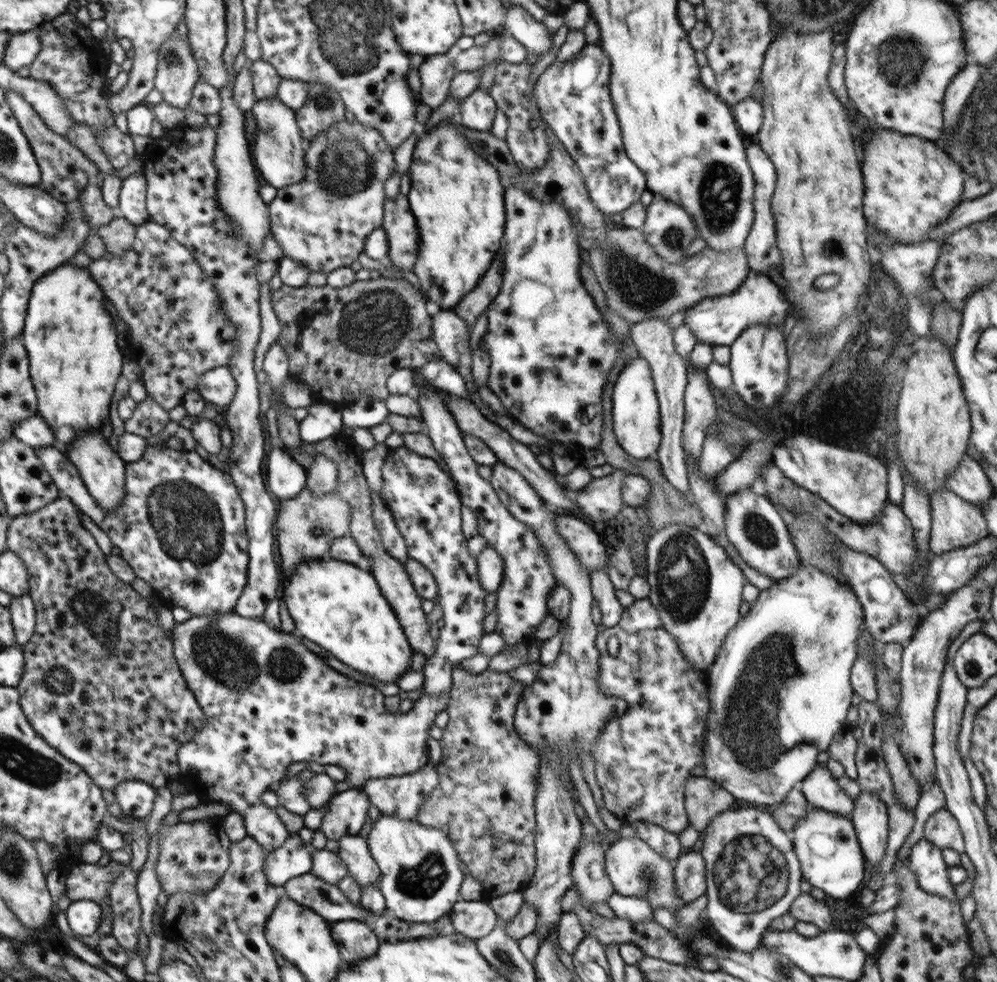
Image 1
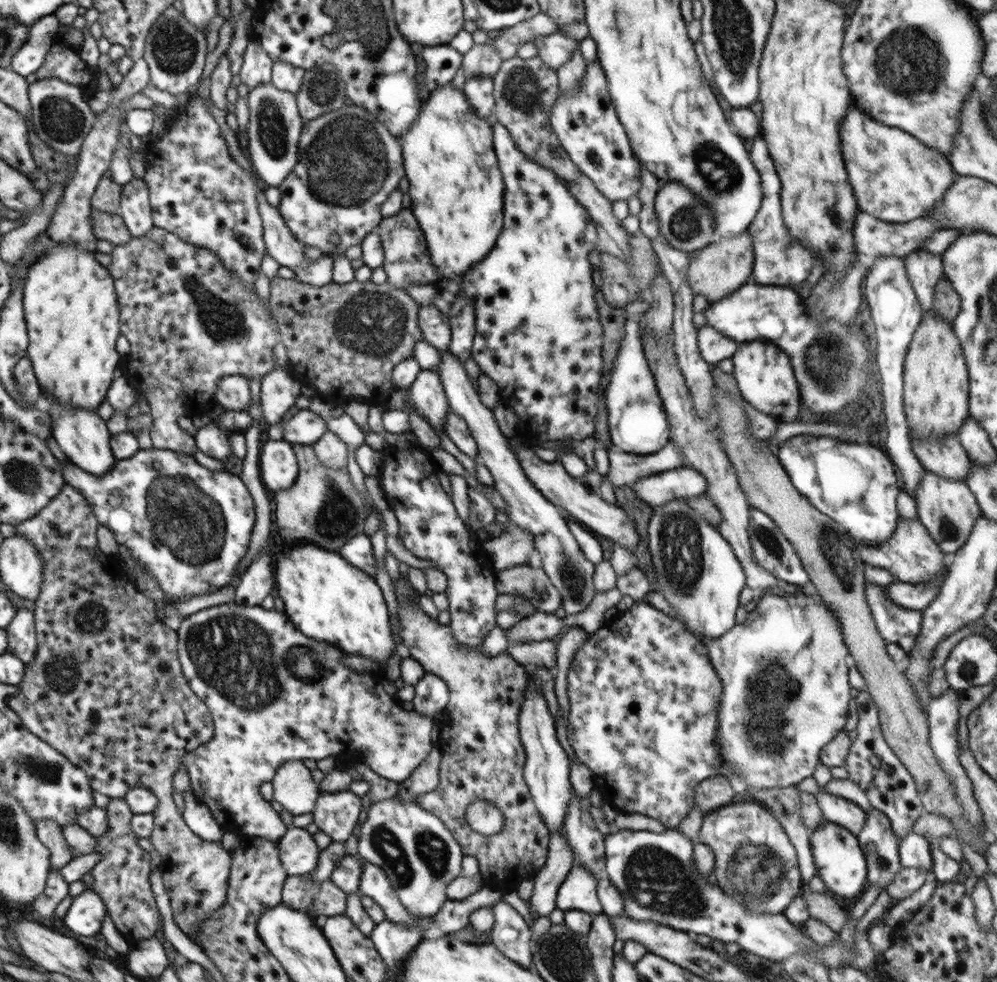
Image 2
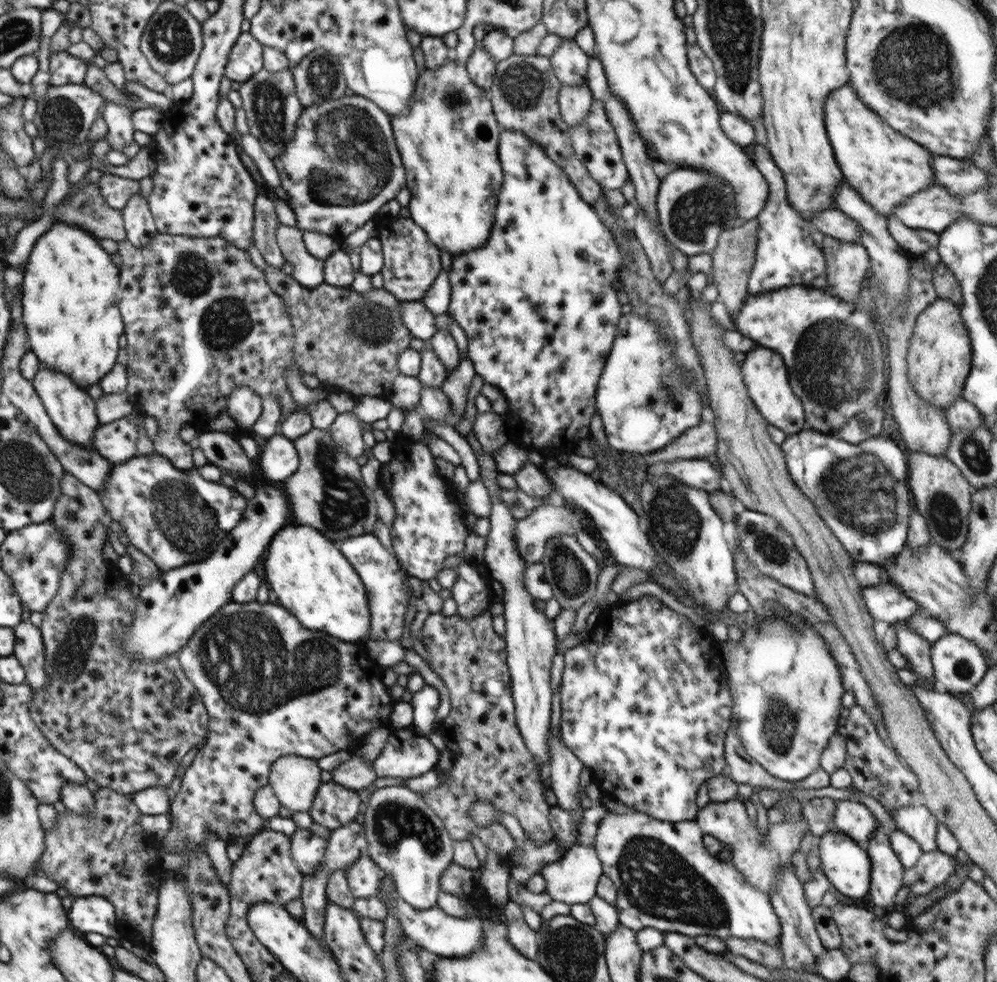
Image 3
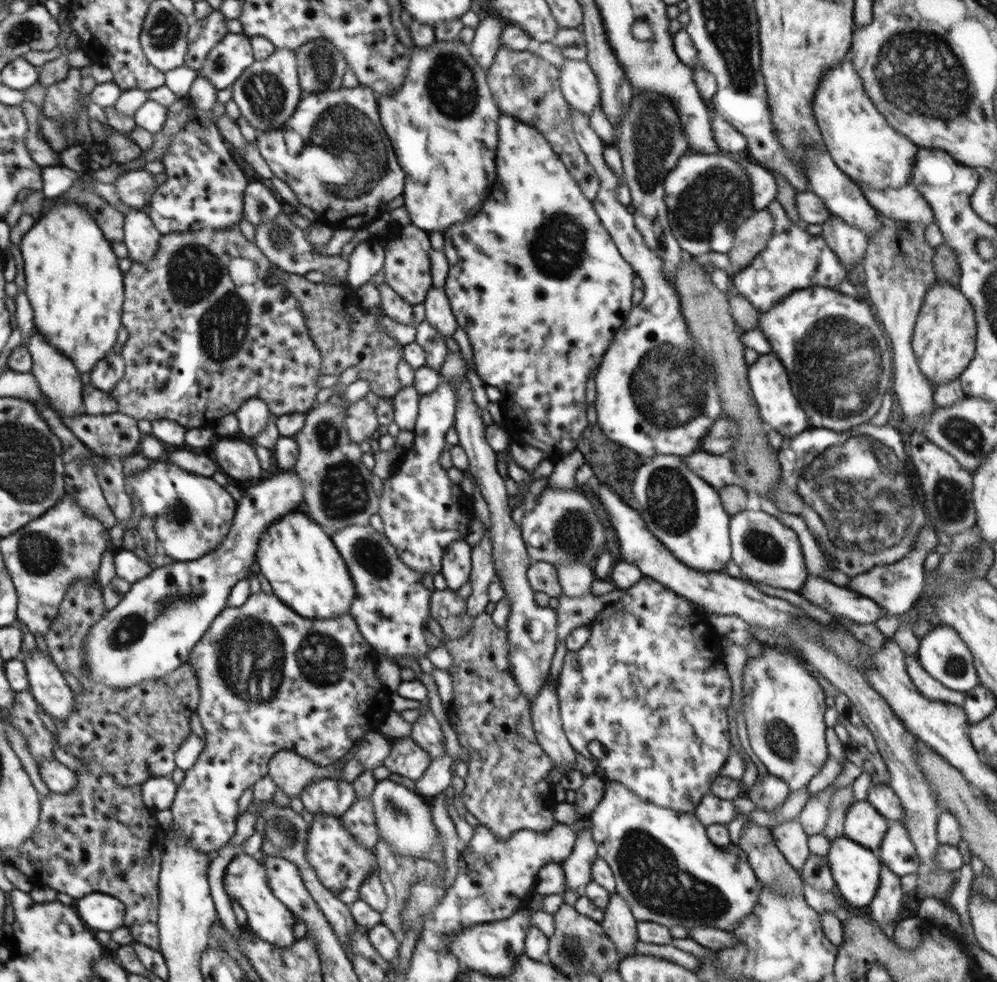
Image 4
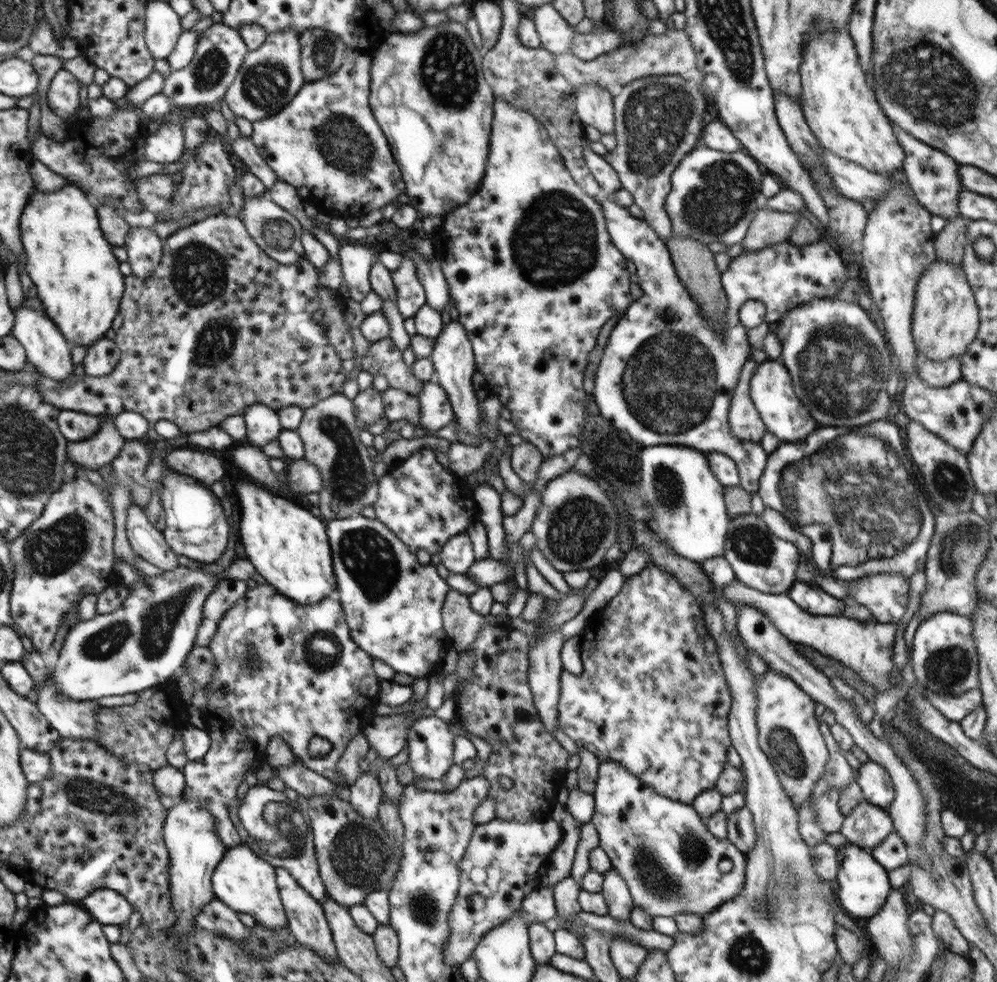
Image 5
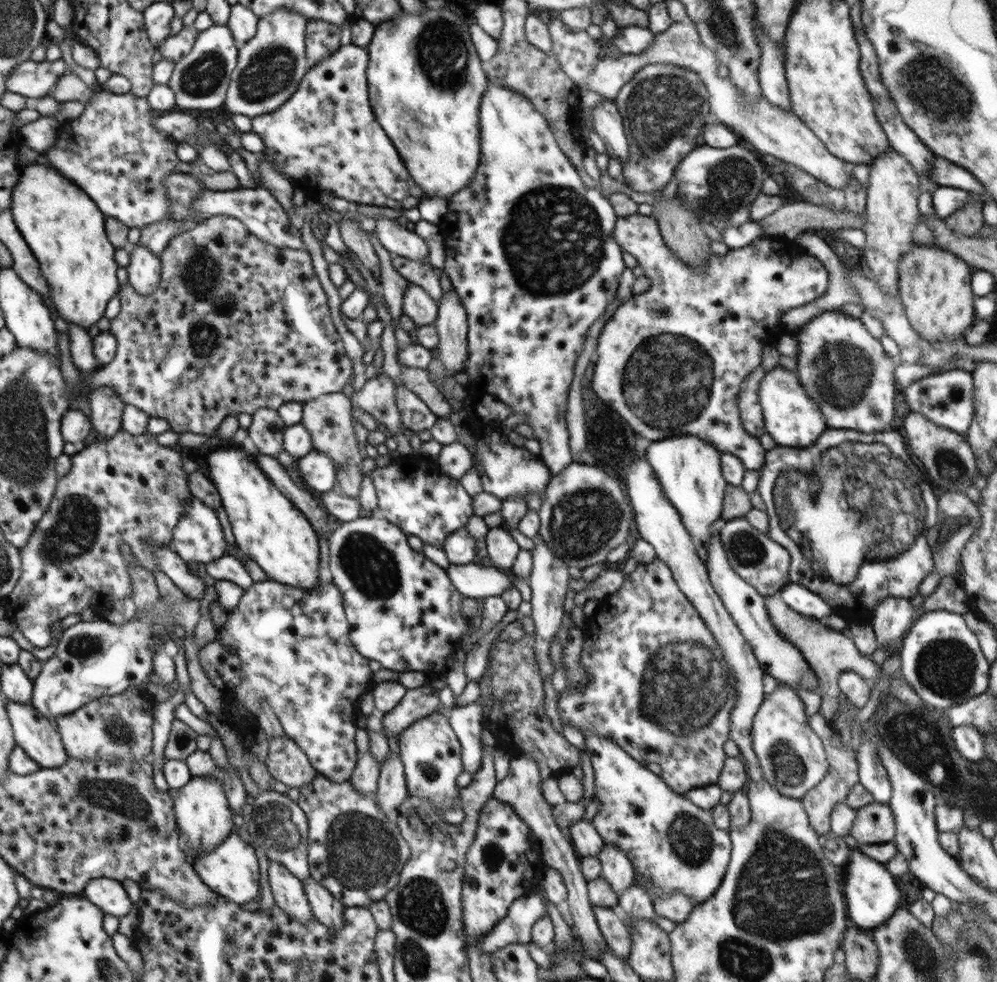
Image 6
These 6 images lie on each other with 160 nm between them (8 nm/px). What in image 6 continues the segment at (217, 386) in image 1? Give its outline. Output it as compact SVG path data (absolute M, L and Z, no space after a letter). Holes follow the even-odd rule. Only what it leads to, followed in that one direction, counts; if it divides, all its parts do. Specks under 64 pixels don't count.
M259 408L252 415L248 445L255 451L276 459L284 449L283 432L287 426L277 410Z

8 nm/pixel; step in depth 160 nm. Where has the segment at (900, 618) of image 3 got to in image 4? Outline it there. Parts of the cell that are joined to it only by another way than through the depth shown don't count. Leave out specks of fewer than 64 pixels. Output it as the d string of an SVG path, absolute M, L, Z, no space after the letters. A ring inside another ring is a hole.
M820 577L806 578L806 583L798 594L829 612L834 618L845 616L858 624L864 624L874 623L885 616L881 604L866 596L862 597L862 594L854 594L852 590L835 586Z

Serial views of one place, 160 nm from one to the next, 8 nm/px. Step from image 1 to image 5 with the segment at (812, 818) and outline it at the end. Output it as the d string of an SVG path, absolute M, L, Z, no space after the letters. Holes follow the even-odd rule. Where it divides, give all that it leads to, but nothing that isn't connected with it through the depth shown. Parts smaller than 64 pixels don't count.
M848 843L837 848L838 900L844 910L856 919L873 917L884 904L890 889L888 871L874 860L870 850Z

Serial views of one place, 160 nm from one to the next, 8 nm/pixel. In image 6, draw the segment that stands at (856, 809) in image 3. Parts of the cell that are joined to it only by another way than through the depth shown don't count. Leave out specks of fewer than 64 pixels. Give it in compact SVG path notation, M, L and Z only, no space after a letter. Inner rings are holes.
M874 802L856 811L851 828L855 843L877 845L894 840L895 818L888 804Z

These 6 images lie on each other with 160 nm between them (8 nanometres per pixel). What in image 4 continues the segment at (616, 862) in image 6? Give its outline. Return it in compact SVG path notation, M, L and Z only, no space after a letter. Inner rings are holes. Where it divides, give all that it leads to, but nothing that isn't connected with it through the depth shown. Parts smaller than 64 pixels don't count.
M614 893L609 897L609 903L603 909L605 917L601 926L608 939L614 943L616 953L622 959L635 955L634 947L639 940L637 934L637 921L633 917L630 907L618 894Z

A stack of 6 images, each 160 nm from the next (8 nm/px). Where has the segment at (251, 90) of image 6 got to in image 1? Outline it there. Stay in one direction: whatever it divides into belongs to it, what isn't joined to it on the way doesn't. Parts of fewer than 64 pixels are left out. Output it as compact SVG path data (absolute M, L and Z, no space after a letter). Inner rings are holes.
M278 98L274 101L256 100L252 108L256 121L256 137L251 144L251 154L255 168L268 184L277 189L290 184L298 184L305 177L305 140L296 121L296 112L282 103Z

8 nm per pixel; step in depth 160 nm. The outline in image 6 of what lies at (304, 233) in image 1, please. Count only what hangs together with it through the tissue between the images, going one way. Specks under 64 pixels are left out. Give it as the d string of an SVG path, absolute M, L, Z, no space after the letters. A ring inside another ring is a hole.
M354 44L340 46L336 53L321 58L318 64L309 68L293 96L283 106L252 119L252 131L262 139L268 158L296 184L304 184L313 191L327 190L358 205L385 206L399 211L418 207L426 196L404 166L393 140L374 117L367 85L368 63L368 52L364 48Z

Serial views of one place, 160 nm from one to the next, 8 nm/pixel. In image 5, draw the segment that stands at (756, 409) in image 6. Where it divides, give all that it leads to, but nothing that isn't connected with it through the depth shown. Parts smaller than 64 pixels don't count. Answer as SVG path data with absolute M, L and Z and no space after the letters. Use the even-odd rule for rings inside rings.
M748 359L742 367L728 413L730 432L738 440L760 443L767 431L750 396L749 382L760 363Z

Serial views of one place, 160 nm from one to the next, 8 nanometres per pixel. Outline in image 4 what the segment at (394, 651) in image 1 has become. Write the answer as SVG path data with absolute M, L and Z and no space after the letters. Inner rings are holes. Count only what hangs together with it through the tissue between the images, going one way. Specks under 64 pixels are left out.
M296 510L274 521L265 534L262 535L257 550L256 561L258 570L264 574L272 585L272 592L286 606L304 618L336 618L343 614L351 614L351 604L354 600L354 582L346 561L342 558L332 537L320 525L312 521L306 514Z

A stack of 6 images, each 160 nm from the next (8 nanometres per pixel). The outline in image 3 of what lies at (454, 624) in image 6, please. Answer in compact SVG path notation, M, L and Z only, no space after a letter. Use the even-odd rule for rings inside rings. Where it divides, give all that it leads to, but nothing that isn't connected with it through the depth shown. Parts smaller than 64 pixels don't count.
M373 533L352 536L340 542L338 547L354 567L366 588L366 596L369 596L370 639L398 642L404 634L404 616L408 610L410 588L405 581L406 577L400 572L401 567L397 558L388 552L388 548L384 547Z

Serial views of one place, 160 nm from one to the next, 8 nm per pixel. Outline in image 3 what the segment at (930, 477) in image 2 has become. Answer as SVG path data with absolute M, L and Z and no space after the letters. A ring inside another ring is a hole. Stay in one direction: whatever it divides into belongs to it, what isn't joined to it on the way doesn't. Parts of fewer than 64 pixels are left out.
M924 452L907 453L908 480L915 510L924 518L934 543L943 549L961 548L966 542L971 512L971 497L975 492L958 469L946 457L932 457Z

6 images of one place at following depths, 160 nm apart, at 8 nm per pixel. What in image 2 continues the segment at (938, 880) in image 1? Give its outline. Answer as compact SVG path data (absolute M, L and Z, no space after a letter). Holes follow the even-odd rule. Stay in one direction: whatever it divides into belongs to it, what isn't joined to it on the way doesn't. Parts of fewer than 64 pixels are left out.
M910 831L899 841L899 861L902 867L925 868L932 871L933 856L929 840Z

